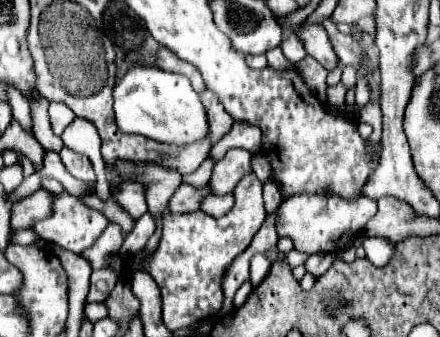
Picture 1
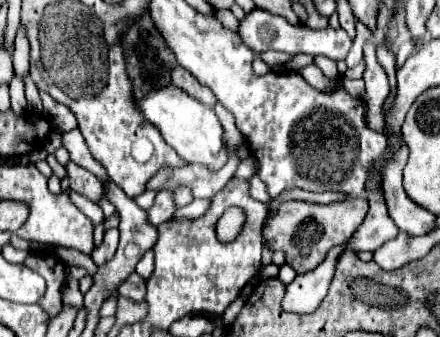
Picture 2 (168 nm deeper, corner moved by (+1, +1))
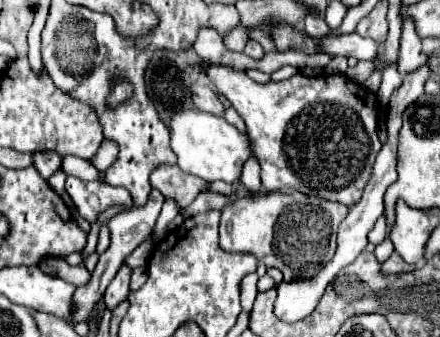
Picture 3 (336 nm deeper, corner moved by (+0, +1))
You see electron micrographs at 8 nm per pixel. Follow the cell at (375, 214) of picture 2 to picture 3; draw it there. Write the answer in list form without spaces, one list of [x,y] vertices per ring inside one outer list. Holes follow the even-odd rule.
[[[381,217],[381,219],[377,219],[375,227],[369,231],[369,241],[373,245],[379,245],[385,237],[387,237],[387,225],[385,225],[385,217]]]

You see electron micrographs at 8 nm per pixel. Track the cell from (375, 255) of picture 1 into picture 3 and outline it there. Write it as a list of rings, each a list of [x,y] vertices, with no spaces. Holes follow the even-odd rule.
[[[385,239],[383,243],[379,243],[379,245],[375,247],[375,257],[377,257],[379,263],[383,263],[385,259],[389,259],[391,253],[393,253],[393,243],[391,243],[391,239]]]

